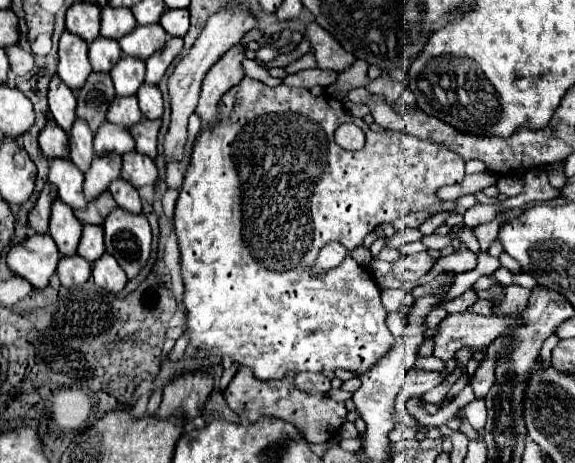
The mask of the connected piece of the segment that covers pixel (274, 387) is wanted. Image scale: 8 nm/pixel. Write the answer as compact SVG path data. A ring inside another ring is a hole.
M239 368L239 372L235 374L235 378L225 388L223 394L227 398L227 404L239 414L241 420L257 422L263 416L279 418L285 422L293 422L293 426L299 428L299 432L307 442L329 442L345 422L347 416L345 404L331 400L327 394L301 392L293 388L293 380L295 380L295 372L289 372L285 380L257 380L253 372L249 372L249 368ZM329 424L331 424L331 432L329 432Z

